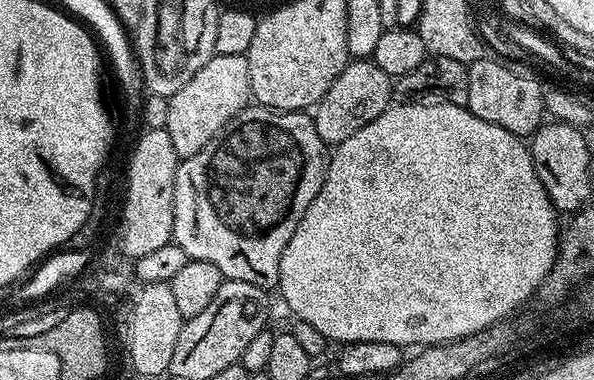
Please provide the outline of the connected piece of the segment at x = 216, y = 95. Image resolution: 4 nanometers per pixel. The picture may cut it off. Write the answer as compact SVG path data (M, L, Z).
M216 54L168 99L170 105L165 129L168 138L172 138L172 146L176 146L176 154L179 158L185 158L204 150L204 146L208 146L208 142L216 138L218 131L251 103L248 62L245 56Z

